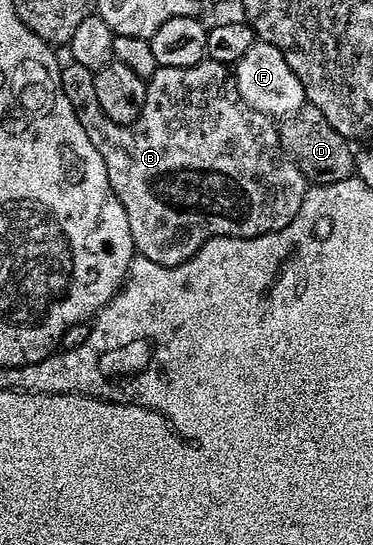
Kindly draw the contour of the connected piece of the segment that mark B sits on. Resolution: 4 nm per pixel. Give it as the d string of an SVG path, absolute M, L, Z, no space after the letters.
M206 58L185 68L157 67L147 81L142 114L133 124L119 124L102 114L94 94L93 75L93 69L86 66L65 63L60 69L62 90L70 98L70 106L74 106L74 114L78 114L78 122L82 122L82 130L86 130L94 150L106 162L110 186L126 210L132 246L139 255L158 266L178 266L210 238L254 238L280 232L298 214L310 181L284 151L277 121L254 110L238 94L229 65Z

